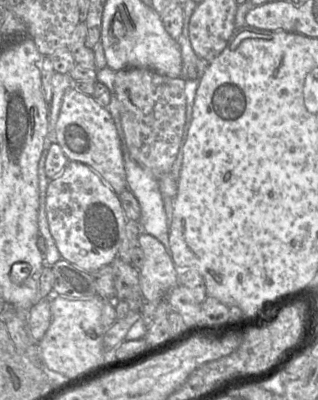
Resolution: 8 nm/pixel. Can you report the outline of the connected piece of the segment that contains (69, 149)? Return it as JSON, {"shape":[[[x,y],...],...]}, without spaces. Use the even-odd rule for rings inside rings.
{"shape":[[[71,86],[63,96],[55,131],[56,142],[69,161],[88,165],[117,195],[128,189],[119,137],[107,107]]]}

